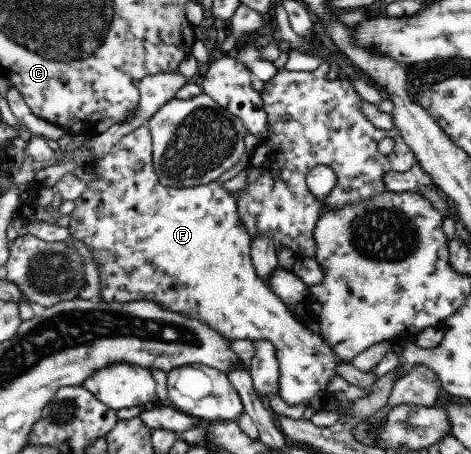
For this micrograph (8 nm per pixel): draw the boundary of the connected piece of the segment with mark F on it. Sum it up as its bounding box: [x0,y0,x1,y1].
[68,126,348,405]

